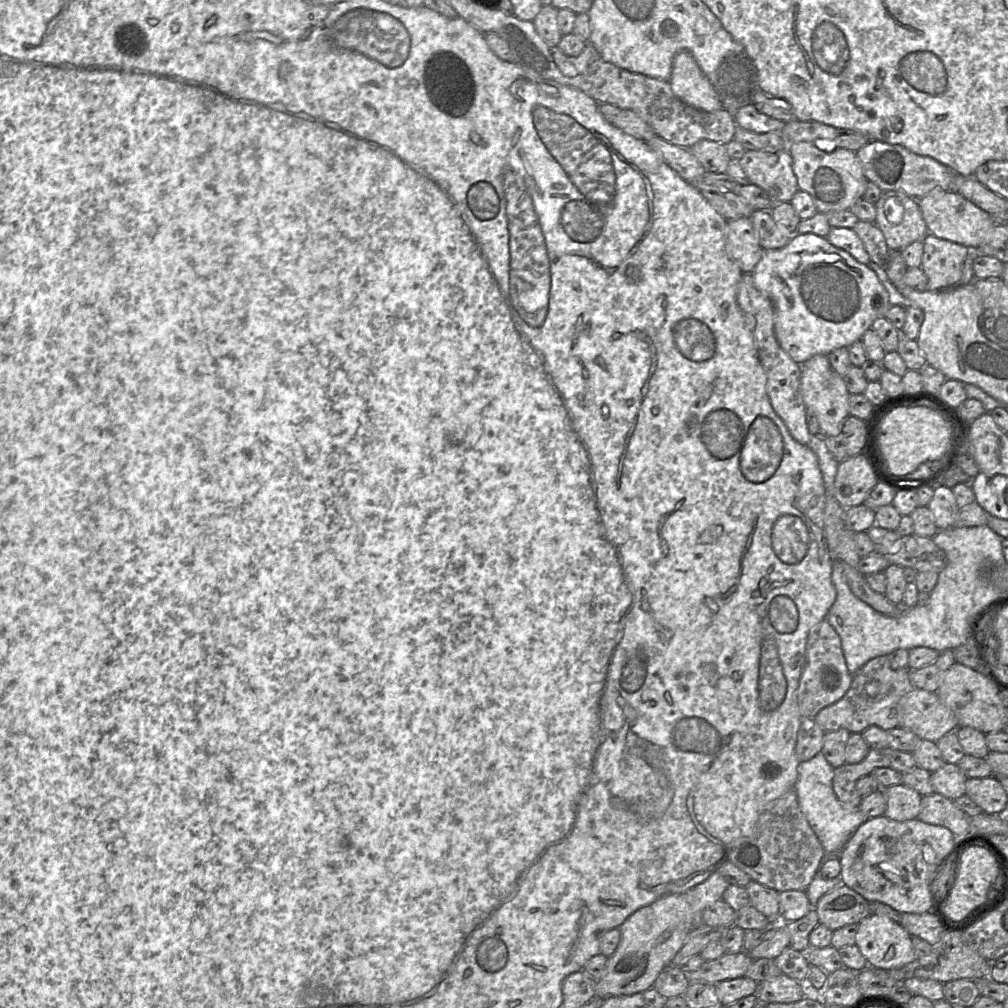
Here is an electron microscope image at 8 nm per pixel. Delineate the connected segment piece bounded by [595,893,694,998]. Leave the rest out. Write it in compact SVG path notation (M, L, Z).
M686 893L662 896L636 910L619 927L619 944L608 957L601 977L595 981L595 996L632 995L653 988L658 975L671 965L693 928L694 912Z

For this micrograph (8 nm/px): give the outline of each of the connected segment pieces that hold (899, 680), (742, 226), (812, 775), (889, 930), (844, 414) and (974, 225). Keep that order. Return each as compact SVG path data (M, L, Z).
M878 656L853 674L845 695L834 704L821 709L814 719L825 732L845 728L850 733L862 733L870 726L878 726L888 731L898 727L897 704L912 689L908 667L894 669L887 656Z
M750 218L727 221L726 251L744 274L751 274L764 249L760 246Z
M820 752L798 765L794 785L800 809L827 855L839 855L852 834L869 818L860 809L846 809L833 791L834 769Z
M869 914L858 924L855 945L866 958L868 966L891 970L901 968L916 959L912 936L898 922L887 916Z
M814 355L801 365L801 395L808 410L812 410L819 423L822 437L834 437L841 431L845 420L850 416L849 392L844 378L831 366L828 356Z
M934 189L918 199L924 221L931 235L977 250L991 232L995 223L992 216L974 205L956 191Z

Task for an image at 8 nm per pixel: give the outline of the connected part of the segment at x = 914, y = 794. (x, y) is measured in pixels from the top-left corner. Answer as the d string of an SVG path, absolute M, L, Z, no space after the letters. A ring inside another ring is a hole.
M903 783L882 789L886 796L886 809L883 814L885 817L896 821L918 817L922 796L916 790Z

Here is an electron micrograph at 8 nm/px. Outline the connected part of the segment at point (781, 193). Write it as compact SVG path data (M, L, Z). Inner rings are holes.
M747 150L739 163L749 183L763 189L774 205L790 202L799 190L793 171L793 159L787 150Z

